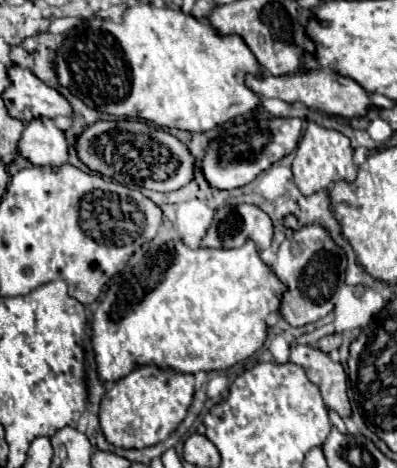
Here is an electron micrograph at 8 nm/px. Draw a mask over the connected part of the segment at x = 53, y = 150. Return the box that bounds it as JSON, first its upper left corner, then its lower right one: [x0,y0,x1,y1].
[18,118,68,168]

